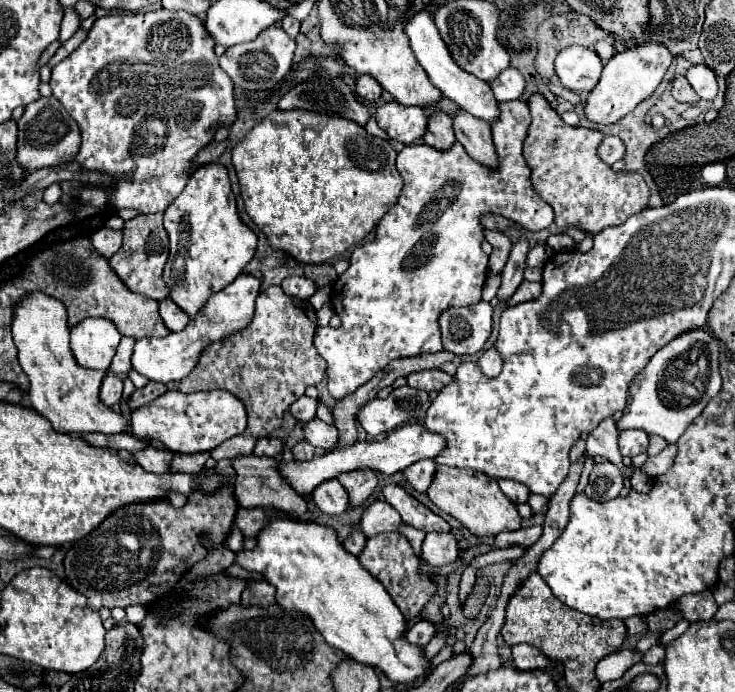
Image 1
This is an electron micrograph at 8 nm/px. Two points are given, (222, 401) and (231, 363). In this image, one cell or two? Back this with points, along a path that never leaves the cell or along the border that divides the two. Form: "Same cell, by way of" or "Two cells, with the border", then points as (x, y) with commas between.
Two cells, with the border (196, 392), (209, 390), (226, 390), (227, 392), (234, 394), (235, 396), (237, 396), (239, 400), (241, 400), (241, 402), (245, 405), (247, 414)

